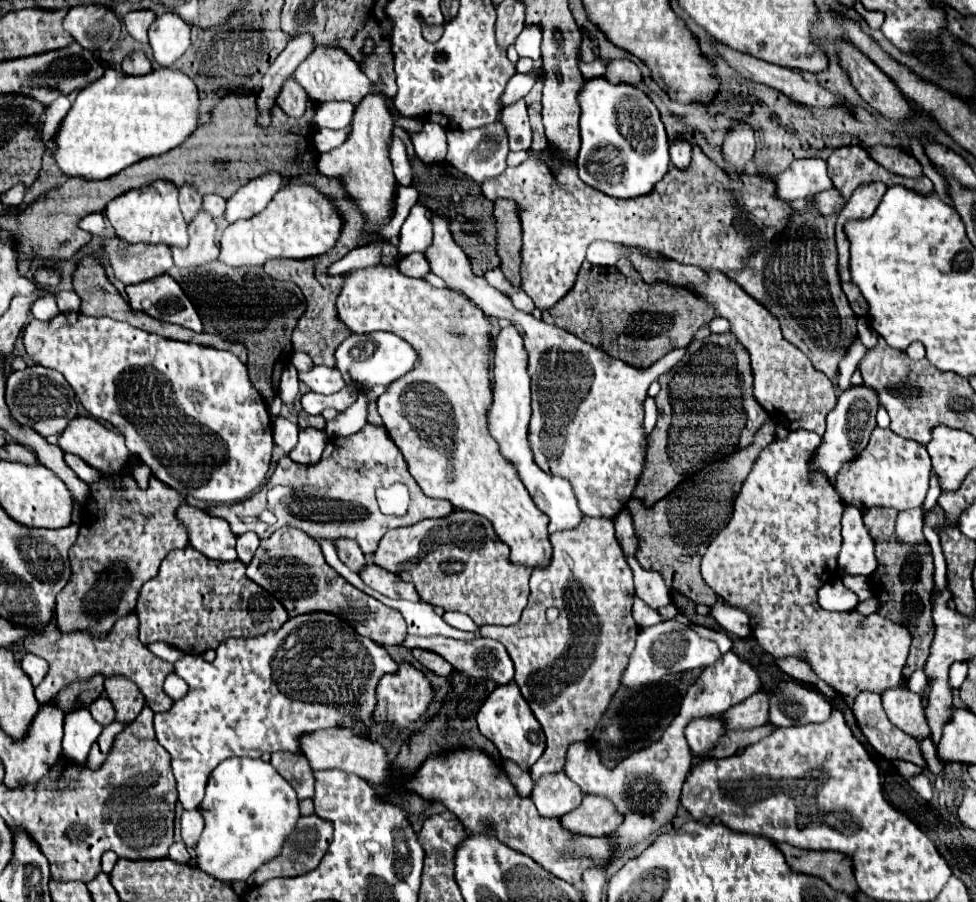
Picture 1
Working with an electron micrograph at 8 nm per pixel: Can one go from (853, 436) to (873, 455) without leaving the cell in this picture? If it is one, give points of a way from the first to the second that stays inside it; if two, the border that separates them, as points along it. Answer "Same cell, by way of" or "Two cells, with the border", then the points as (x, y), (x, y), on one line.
Two cells, with the border (835, 488), (835, 481), (842, 466), (855, 460), (855, 457), (858, 457), (859, 453), (866, 449), (872, 432), (877, 427)

